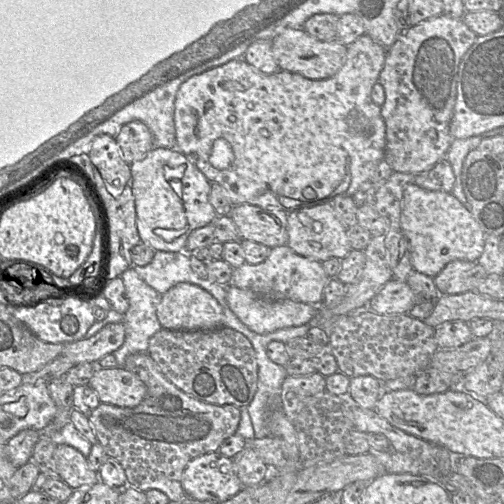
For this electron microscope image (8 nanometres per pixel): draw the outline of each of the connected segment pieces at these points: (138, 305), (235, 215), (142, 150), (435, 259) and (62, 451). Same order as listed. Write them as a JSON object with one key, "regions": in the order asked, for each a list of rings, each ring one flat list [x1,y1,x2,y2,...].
{"regions":[[[133,267,125,270,120,277,124,283,129,300,128,310,125,314,118,313,113,309,107,311,106,318,101,321,96,321,89,328,83,339,88,339,94,336,108,324,122,322,126,331,125,341,119,349,113,352,113,354,117,360,118,367,123,367,126,358,131,354,138,352,148,352,147,350,150,338,162,329,156,315,156,309,160,302,161,295,146,282,144,282,135,272]],[[234,205,229,217,243,240,258,242,270,248,288,242,288,212,256,205]],[[137,120,125,124,116,141,123,159,130,165,143,160,155,148,151,131]],[[408,185,403,194,400,229,409,244,413,269,432,278,452,261,477,261,484,250,486,235,450,192]],[[55,446,55,462,59,479,73,490,90,487,99,481,98,472,90,467,87,457,72,446]]]}

